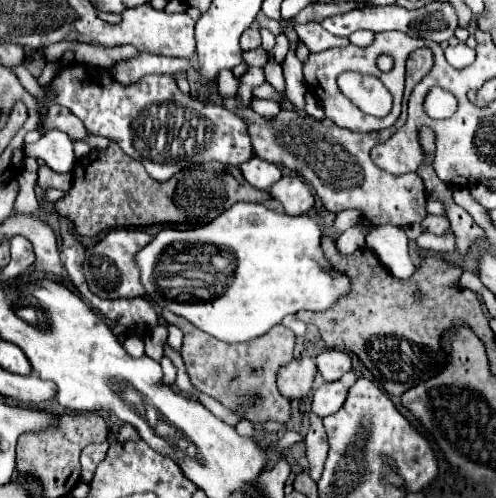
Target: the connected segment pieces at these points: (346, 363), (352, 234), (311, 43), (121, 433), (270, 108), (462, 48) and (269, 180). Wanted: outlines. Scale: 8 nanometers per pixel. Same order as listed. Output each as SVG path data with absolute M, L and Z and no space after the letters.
M328 349L328 351L320 353L316 357L316 365L326 381L338 381L352 367L348 353L336 351L336 349Z
M350 227L338 237L336 243L338 243L338 251L342 255L350 255L354 249L362 249L364 247L364 237L362 237L358 227Z
M304 23L304 25L294 25L298 31L298 37L302 43L310 47L310 51L324 51L330 47L346 47L350 41L346 37L336 37L330 35L326 29L320 27L320 23Z
M122 425L118 431L110 431L108 433L108 441L130 441L130 439L138 439L138 433L132 425Z
M254 99L252 107L254 107L256 113L260 113L260 115L264 115L268 119L274 119L278 115L278 111L280 111L280 105L276 101L272 101L272 99Z
M456 45L456 47L446 47L446 59L452 67L456 69L464 69L474 61L474 49L466 47L466 45Z
M252 157L250 161L240 165L242 175L246 177L246 181L256 187L256 189L270 189L272 183L276 183L282 177L282 171L278 165L268 163L260 157Z

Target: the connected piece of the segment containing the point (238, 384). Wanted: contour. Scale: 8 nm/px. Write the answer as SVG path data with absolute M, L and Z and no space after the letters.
M163 309L162 317L168 324L178 325L184 333L184 343L182 343L182 357L186 363L186 371L190 375L192 385L216 401L220 401L224 407L238 411L246 407L244 419L252 423L260 421L280 421L288 423L290 421L290 399L280 395L276 389L276 373L278 367L284 363L290 363L294 345L296 345L296 335L284 327L278 325L274 331L268 331L262 335L262 339L254 339L250 343L220 343L212 335L206 335L204 331L198 331L194 325L186 323L186 319L175 315L171 311Z

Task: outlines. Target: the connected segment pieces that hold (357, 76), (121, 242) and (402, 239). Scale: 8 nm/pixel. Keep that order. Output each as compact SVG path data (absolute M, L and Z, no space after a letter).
M358 72L344 73L338 77L337 84L340 91L364 113L374 117L386 117L390 113L392 95L378 77Z
M110 229L102 239L86 249L84 275L90 289L102 299L120 299L120 297L146 297L146 289L140 281L140 269L136 265L136 253L150 243L150 235L142 229Z
M374 227L366 237L366 247L372 249L380 263L398 279L406 279L416 271L408 255L408 237L400 227Z

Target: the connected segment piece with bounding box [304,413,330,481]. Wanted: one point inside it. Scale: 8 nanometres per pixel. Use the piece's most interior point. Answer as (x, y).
(317, 447)

